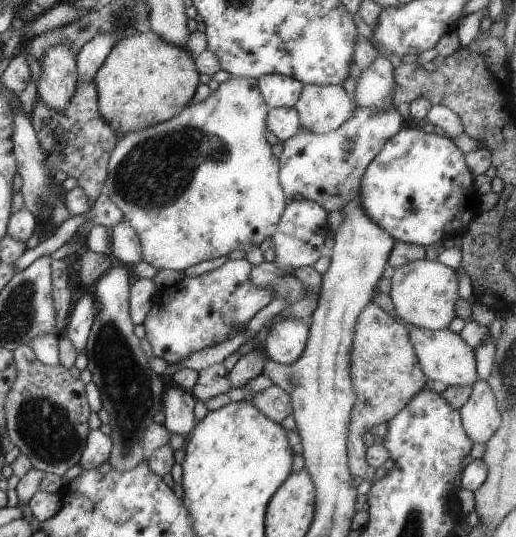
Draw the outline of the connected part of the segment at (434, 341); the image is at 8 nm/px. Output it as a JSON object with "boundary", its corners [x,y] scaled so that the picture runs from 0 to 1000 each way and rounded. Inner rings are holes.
{"boundary":[[[752,546],[721,549],[719,562],[731,566],[750,587],[758,587],[762,594],[769,594],[773,601],[785,605],[789,624],[793,624],[793,631],[797,633],[797,646],[800,646],[804,665],[808,665],[810,682],[816,683],[816,691],[826,706],[851,709],[851,713],[859,713],[864,721],[874,721],[874,717],[882,717],[882,721],[886,721],[886,717],[890,717],[890,721],[893,721],[893,717],[897,717],[897,721],[901,721],[901,717],[915,719],[917,713],[926,708],[917,652],[909,642],[897,639],[897,631],[893,631],[886,620],[870,616],[866,609],[835,615],[800,609],[800,605],[793,605],[793,601],[783,601],[777,592],[764,583],[764,572]]]}

